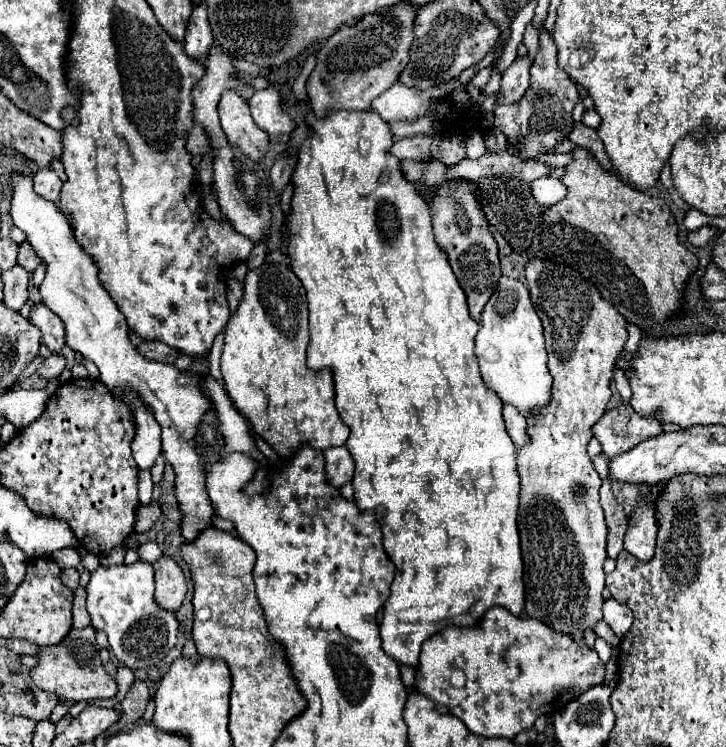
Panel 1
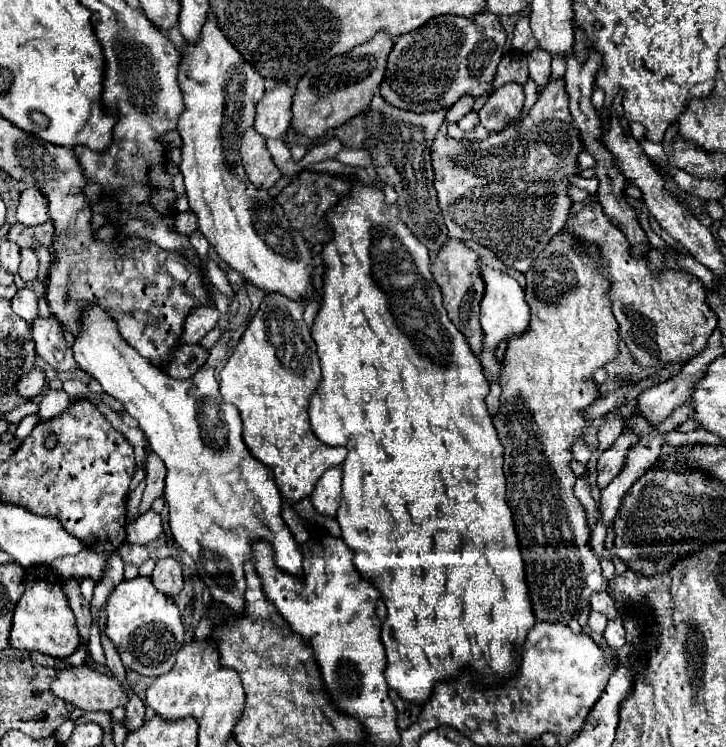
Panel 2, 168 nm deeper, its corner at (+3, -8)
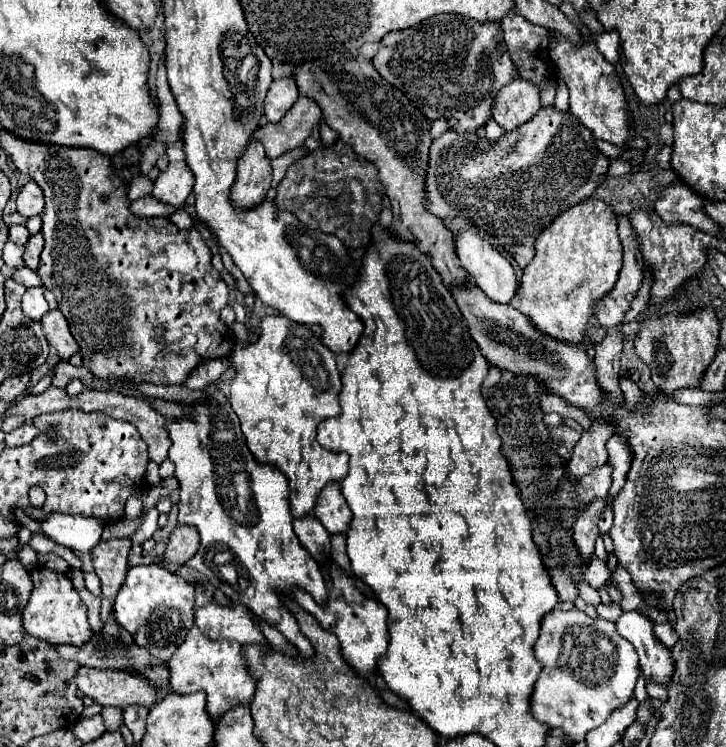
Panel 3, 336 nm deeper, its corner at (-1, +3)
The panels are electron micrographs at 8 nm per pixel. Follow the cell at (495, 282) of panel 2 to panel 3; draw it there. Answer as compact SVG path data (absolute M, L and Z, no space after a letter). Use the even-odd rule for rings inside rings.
M462 231L456 235L456 251L460 257L460 265L468 271L468 275L474 279L474 283L486 293L488 299L494 303L508 305L518 295L518 281L514 275L514 269L506 257L502 257L488 241L478 237L474 231Z

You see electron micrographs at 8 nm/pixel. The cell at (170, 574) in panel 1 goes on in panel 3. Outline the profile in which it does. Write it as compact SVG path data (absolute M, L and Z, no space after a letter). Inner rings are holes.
M178 525L170 535L166 551L162 555L164 565L186 565L190 557L194 557L200 545L200 537L196 537L196 529L190 525Z

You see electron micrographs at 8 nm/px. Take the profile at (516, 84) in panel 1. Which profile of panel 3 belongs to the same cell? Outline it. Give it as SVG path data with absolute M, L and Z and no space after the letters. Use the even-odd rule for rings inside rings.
M516 77L512 83L504 85L494 103L492 119L506 131L512 131L532 119L540 109L540 89L528 79Z

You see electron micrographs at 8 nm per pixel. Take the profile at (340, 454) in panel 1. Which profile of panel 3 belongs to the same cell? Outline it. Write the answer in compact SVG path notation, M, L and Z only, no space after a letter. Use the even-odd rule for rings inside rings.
M332 481L330 485L326 485L320 491L316 507L314 507L314 517L318 517L320 523L330 533L346 533L348 521L352 519L352 513L346 505L346 499L342 495L338 481Z

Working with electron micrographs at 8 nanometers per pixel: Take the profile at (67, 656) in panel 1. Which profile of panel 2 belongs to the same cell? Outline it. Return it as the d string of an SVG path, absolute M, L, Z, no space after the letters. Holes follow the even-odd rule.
M88 666L60 670L52 682L52 694L82 710L112 712L128 704L128 694L114 676L100 674Z

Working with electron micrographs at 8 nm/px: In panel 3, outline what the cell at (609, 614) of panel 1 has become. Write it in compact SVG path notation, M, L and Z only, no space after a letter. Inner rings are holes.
M628 611L620 615L616 629L636 649L644 677L652 677L660 685L668 685L668 677L672 675L672 657L670 651L654 639L652 623L636 611Z

